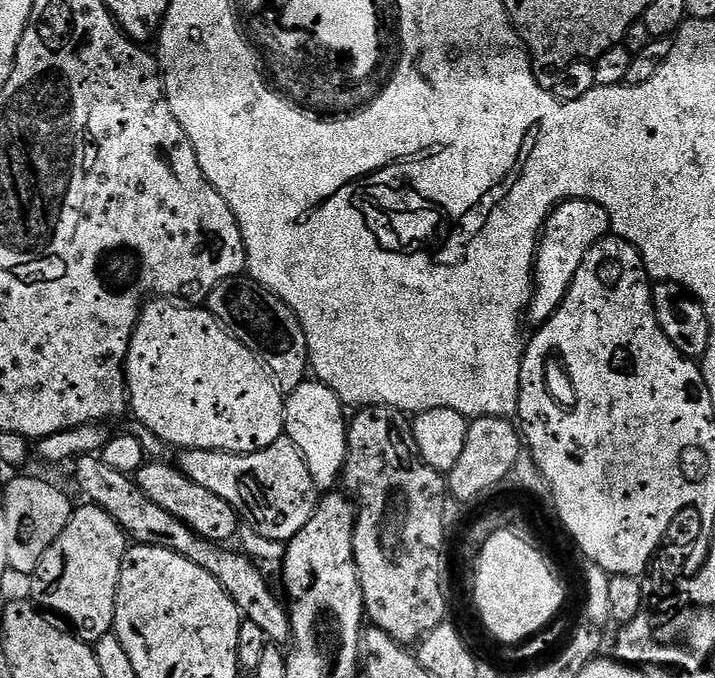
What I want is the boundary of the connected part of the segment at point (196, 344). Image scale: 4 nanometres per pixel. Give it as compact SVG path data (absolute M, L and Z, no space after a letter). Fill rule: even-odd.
M152 298L141 307L140 317L124 359L124 380L128 384L128 404L133 412L154 435L168 444L174 444L178 450L197 448L198 450L218 450L219 452L257 452L274 442L278 442L284 435L284 401L285 393L280 391L272 378L271 372L264 367L261 357L248 349L238 338L224 329L223 324L217 320L213 312L207 307L195 308L192 304L179 304L176 298Z

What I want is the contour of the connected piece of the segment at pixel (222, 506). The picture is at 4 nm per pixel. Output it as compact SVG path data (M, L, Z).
M145 463L139 468L134 477L136 484L144 492L145 498L162 506L162 510L170 510L183 524L189 524L200 536L213 542L235 541L242 527L241 517L223 498L218 498L218 494L206 490L206 486L198 486L190 478L186 478L179 467L168 464Z

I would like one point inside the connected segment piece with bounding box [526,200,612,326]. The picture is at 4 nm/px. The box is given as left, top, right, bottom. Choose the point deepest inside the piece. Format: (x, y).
(572, 228)

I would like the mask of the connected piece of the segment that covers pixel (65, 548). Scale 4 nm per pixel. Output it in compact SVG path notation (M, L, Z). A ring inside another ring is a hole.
M89 503L83 507L73 511L70 522L66 522L66 530L62 530L54 546L42 554L30 596L41 609L53 608L61 612L80 639L95 645L113 631L116 623L116 591L130 540L106 510Z

